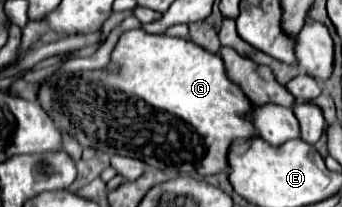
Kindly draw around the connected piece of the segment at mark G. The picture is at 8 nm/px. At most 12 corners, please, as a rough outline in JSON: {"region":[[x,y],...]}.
{"region":[[125,31],[119,75],[47,79],[81,147],[217,175],[259,137],[205,47]]}

